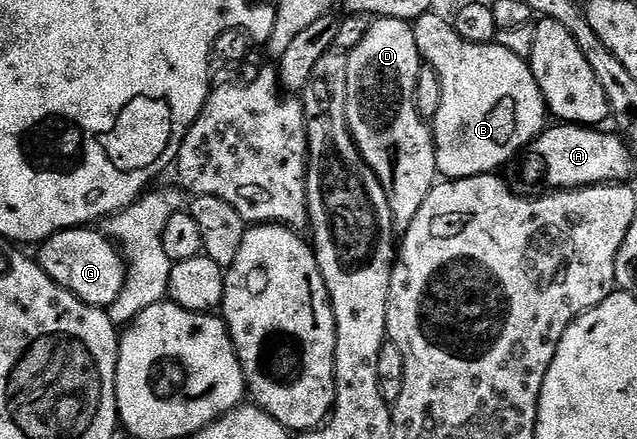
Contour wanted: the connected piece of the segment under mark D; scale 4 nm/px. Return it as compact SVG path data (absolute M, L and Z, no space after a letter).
M378 18L372 23L353 50L348 51L347 64L347 124L361 158L375 172L387 192L387 204L391 204L393 225L404 232L415 220L415 212L427 200L438 181L437 147L433 144L433 131L426 119L419 116L415 104L415 84L423 65L419 48L415 44L415 32L410 23L403 20Z

